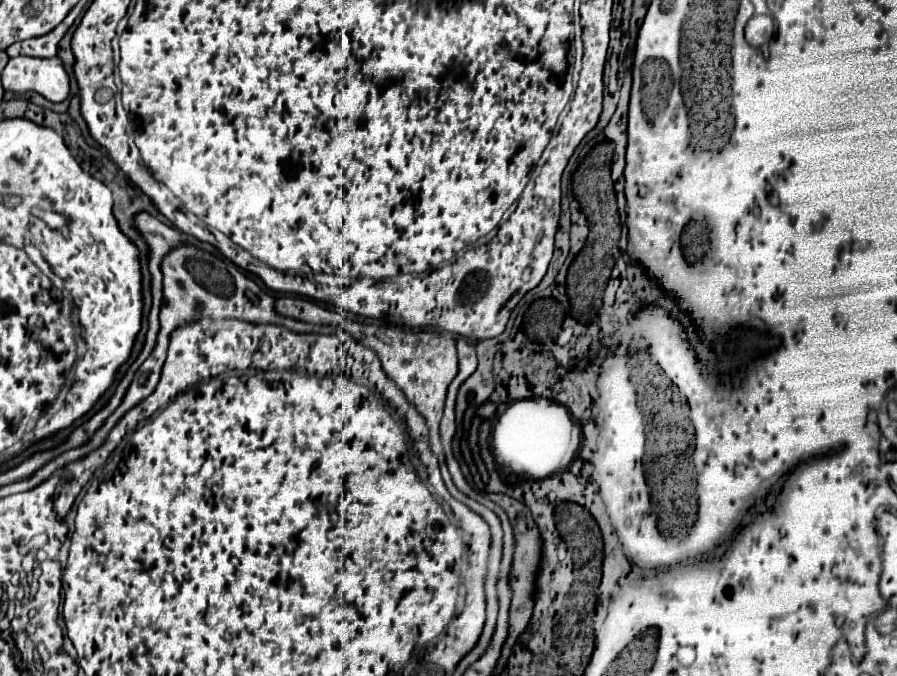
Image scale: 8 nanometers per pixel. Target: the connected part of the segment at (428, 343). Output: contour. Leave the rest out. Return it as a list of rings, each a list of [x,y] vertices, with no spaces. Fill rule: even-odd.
[[[350,322],[350,336],[360,342],[362,346],[376,350],[382,370],[386,376],[402,390],[406,400],[422,414],[430,431],[430,448],[436,454],[440,462],[440,470],[446,468],[444,452],[440,446],[440,414],[446,398],[446,388],[452,382],[452,378],[458,372],[458,358],[456,358],[456,342],[452,334],[440,334],[440,332],[412,332],[412,330],[396,330],[382,324],[352,324]],[[428,382],[430,388],[428,388]]]

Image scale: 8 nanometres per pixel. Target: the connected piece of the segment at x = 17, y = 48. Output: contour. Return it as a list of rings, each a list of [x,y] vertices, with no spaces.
[[[72,10],[70,16],[64,22],[60,22],[52,32],[48,32],[48,34],[44,34],[40,38],[30,38],[30,40],[12,44],[6,50],[8,56],[14,58],[14,56],[20,56],[22,54],[22,56],[36,56],[36,58],[54,58],[60,38],[66,34],[66,30],[70,28],[70,24],[74,22],[76,16],[78,16],[78,10]]]

